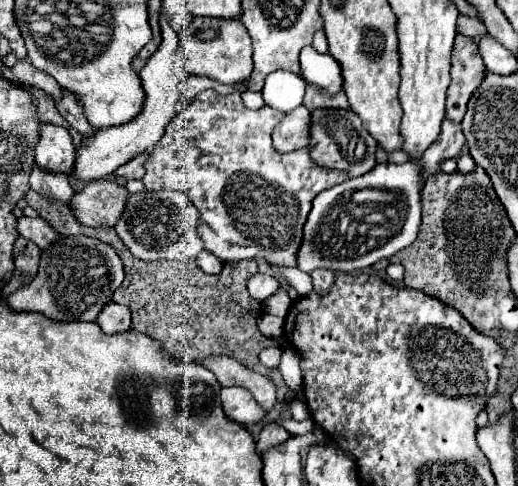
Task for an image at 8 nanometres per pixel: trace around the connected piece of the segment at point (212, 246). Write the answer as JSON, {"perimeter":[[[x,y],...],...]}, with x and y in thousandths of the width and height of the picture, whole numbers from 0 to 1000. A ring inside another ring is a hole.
{"perimeter":[[[413,185],[386,189],[320,263],[309,292],[297,300],[282,358],[274,366],[286,391],[347,391],[386,432],[382,481],[394,498],[394,514],[409,519],[429,539],[459,539],[483,531],[506,531],[525,547],[568,551],[571,519],[583,502],[583,469],[602,428],[602,412],[641,383],[668,374],[676,362],[660,350],[633,350],[614,342],[598,323],[598,305],[587,302],[542,317],[525,300],[525,267],[548,243],[521,218],[483,226],[471,218],[459,189],[425,198]]]}

